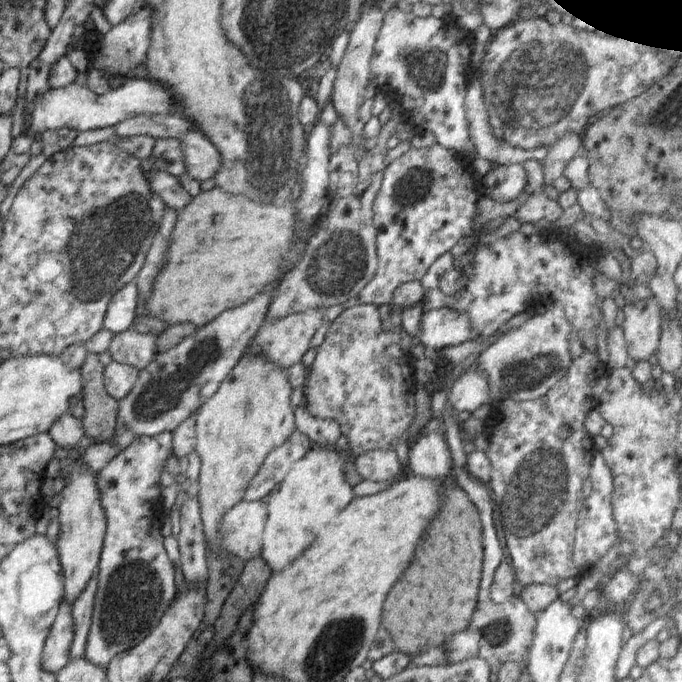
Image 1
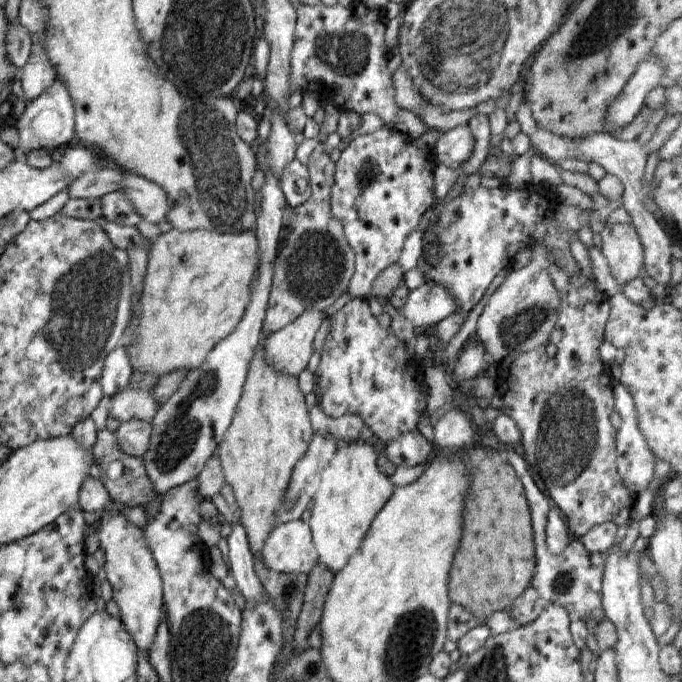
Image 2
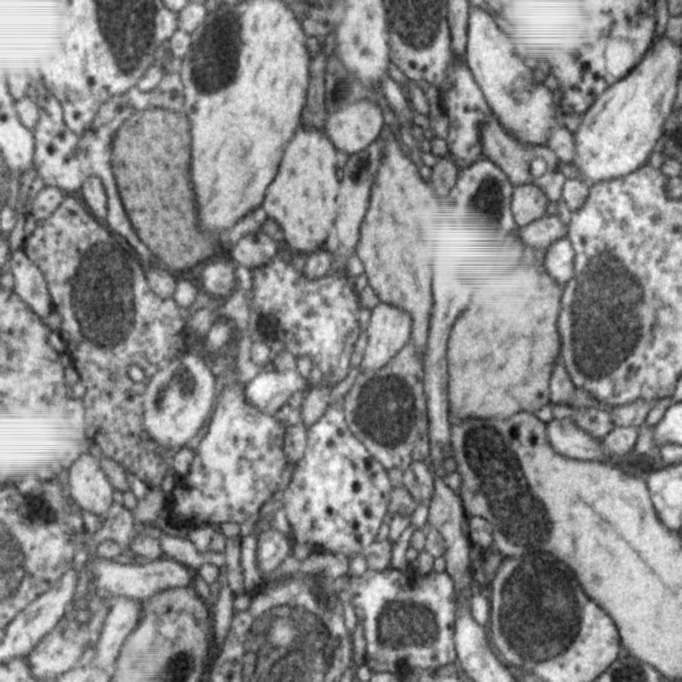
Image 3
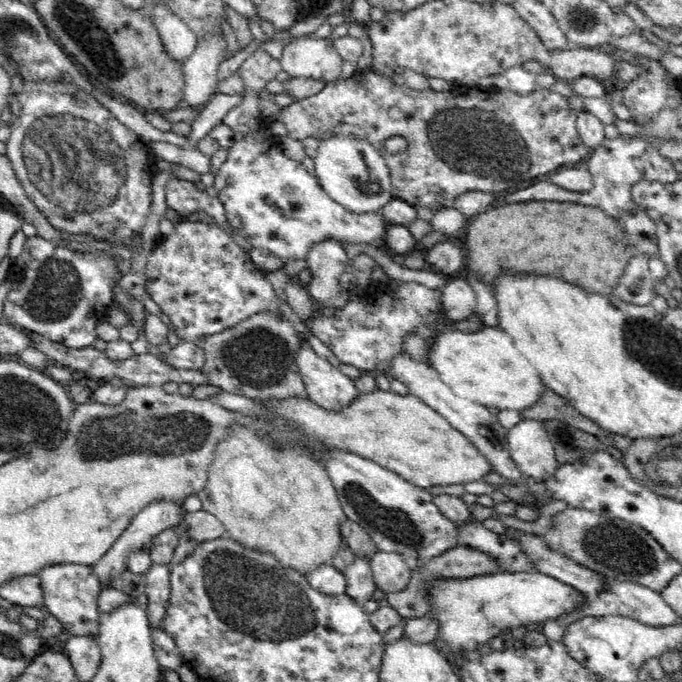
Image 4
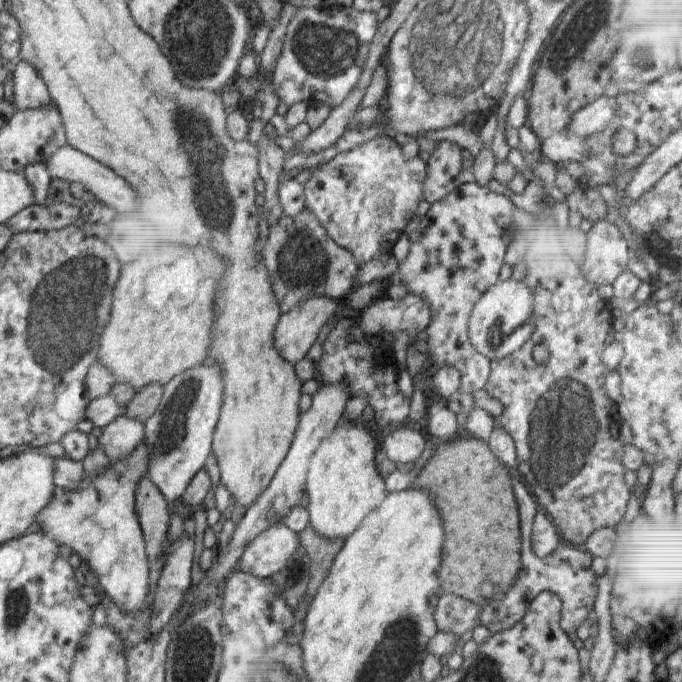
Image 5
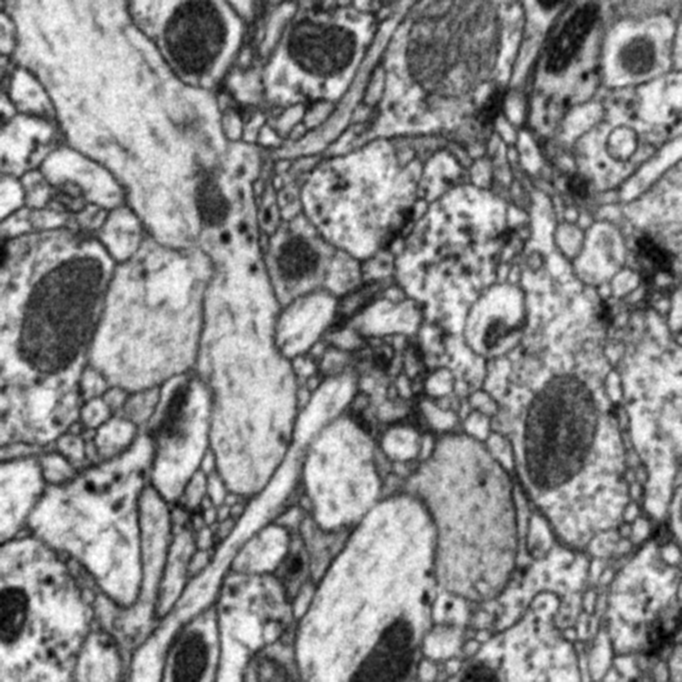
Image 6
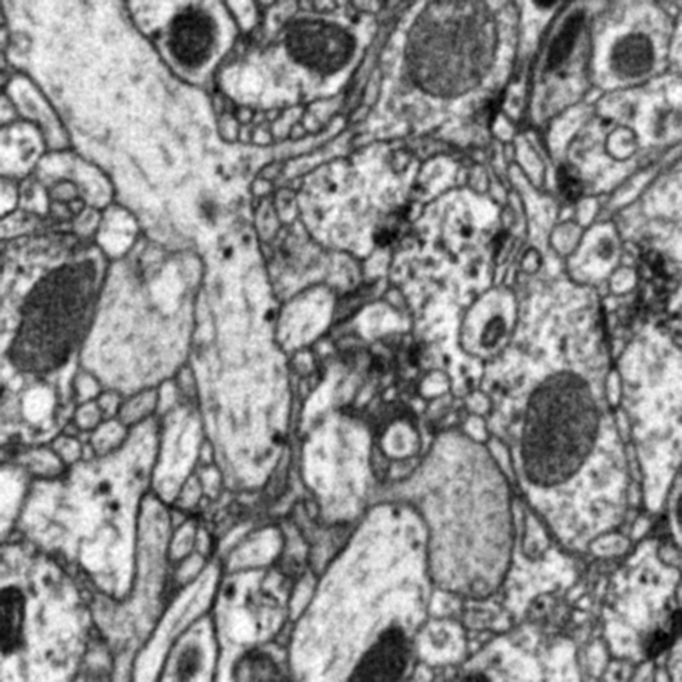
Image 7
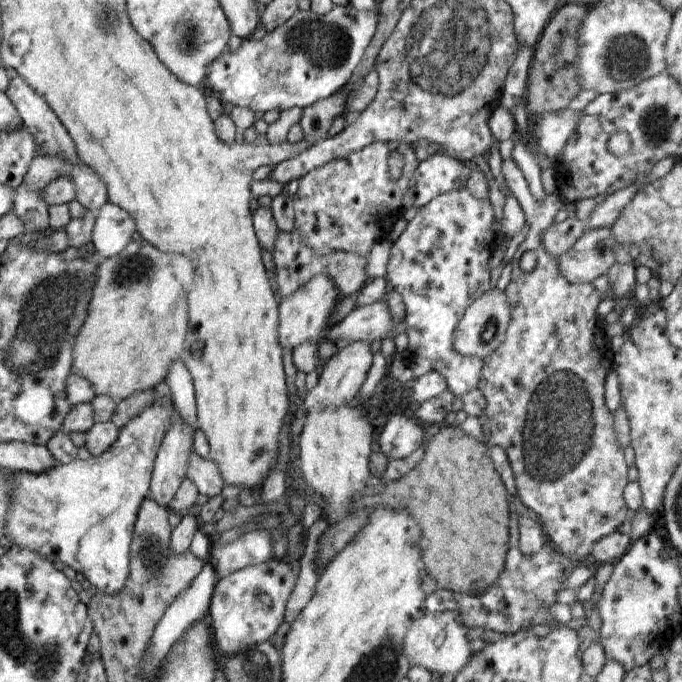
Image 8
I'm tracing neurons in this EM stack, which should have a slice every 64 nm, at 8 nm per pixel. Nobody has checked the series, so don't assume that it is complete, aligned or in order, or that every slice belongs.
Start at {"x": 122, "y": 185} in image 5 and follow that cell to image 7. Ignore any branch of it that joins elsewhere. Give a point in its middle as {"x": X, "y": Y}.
{"x": 93, "y": 187}

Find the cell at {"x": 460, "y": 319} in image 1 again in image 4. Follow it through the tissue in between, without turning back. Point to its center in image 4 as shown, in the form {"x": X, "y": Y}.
{"x": 327, "y": 259}

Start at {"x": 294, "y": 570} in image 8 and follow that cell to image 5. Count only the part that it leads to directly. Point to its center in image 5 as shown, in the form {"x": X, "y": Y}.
{"x": 254, "y": 617}

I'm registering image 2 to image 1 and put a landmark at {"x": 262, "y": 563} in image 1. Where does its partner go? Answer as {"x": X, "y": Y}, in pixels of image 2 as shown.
{"x": 323, "y": 576}

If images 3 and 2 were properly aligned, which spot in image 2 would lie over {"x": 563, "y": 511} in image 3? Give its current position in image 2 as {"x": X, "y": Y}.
{"x": 159, "y": 129}

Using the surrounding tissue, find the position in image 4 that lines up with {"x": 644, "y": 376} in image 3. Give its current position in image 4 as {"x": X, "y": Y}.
{"x": 186, "y": 603}

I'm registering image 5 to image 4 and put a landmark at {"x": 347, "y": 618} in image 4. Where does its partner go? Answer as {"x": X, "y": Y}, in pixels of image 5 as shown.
{"x": 72, "y": 405}

